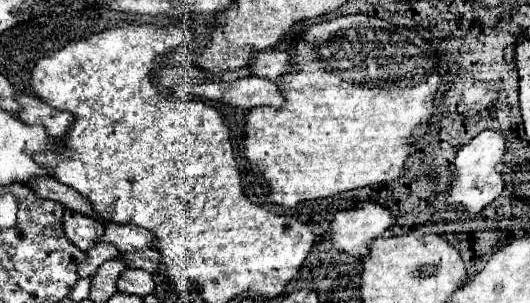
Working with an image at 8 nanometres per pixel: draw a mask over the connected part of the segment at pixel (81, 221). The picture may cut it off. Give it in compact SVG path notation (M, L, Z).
M70 209L64 211L62 221L64 221L66 237L82 251L88 251L104 233L104 225L100 221L88 219L88 215L80 215Z

